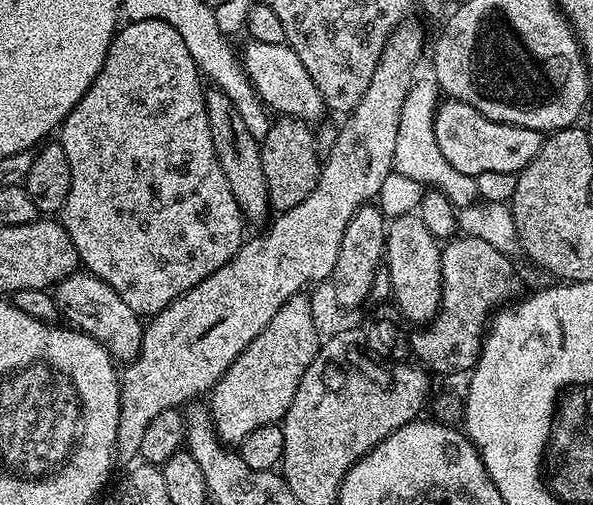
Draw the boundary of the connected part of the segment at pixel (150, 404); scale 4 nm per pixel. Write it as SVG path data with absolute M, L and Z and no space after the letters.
M412 18L405 19L390 34L374 70L374 78L370 78L370 86L366 86L366 94L362 94L352 111L343 117L337 130L337 141L334 142L332 152L323 159L320 176L309 197L293 209L279 213L275 217L277 220L273 219L263 229L264 237L245 239L230 262L214 270L210 278L198 282L198 286L170 302L170 306L147 321L140 354L122 372L120 421L116 439L116 454L121 461L135 461L141 455L142 434L146 434L150 422L154 422L154 418L162 414L162 410L179 409L200 398L203 392L204 395L211 393L234 358L238 358L238 354L242 354L242 350L246 350L246 346L250 346L250 342L254 342L254 338L258 338L258 334L262 334L262 330L270 326L270 318L274 318L274 314L282 310L288 299L301 295L307 284L307 288L315 286L331 277L346 226L350 225L351 218L360 207L377 199L382 190L382 182L394 170L394 142L398 142L398 122L402 118L402 106L417 75L416 63L423 56L425 59L424 32Z

